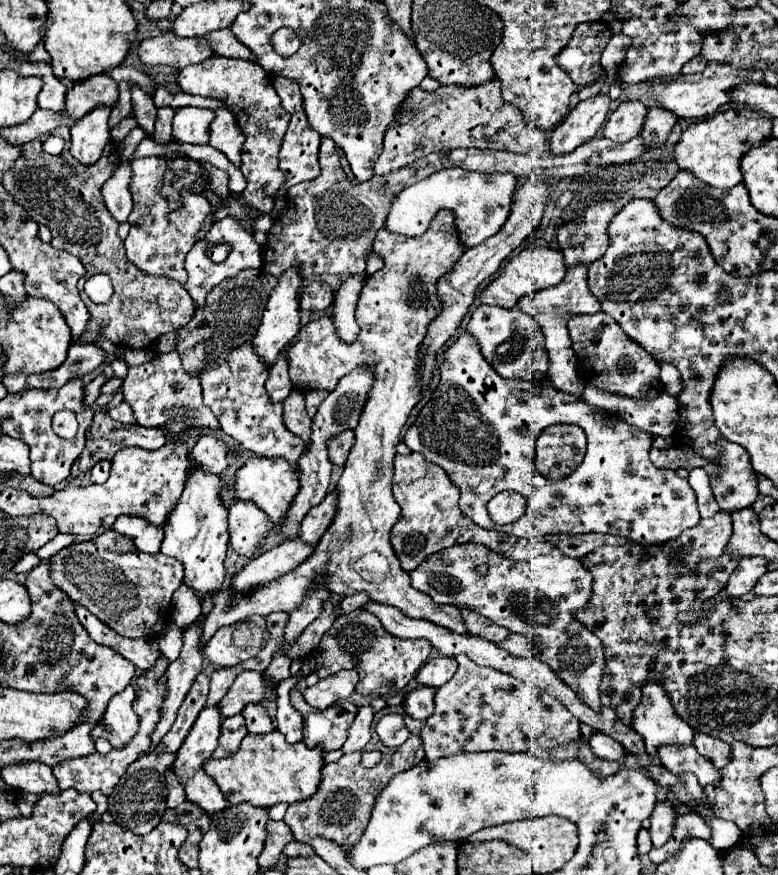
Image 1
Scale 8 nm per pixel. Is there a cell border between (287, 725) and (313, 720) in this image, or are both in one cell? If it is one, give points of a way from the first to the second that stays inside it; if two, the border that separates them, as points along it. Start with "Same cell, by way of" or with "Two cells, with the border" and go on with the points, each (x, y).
Two cells, with the border (294, 688), (291, 690), (290, 693), (290, 703), (292, 704), (292, 707), (296, 709), (297, 712), (300, 712), (302, 714), (303, 742)

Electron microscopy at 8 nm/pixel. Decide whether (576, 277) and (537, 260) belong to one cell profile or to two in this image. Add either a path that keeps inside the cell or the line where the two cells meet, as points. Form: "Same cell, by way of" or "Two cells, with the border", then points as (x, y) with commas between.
Two cells, with the border (518, 307), (520, 299), (532, 296), (543, 290), (548, 290), (550, 287), (561, 283), (567, 273), (567, 268)

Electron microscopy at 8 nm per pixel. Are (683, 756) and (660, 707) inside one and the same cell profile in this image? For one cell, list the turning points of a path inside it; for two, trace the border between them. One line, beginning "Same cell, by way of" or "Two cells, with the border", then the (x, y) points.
Two cells, with the border (659, 758), (657, 750), (661, 746), (686, 746), (693, 744)

